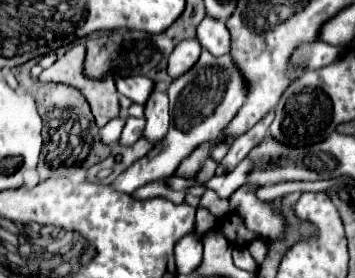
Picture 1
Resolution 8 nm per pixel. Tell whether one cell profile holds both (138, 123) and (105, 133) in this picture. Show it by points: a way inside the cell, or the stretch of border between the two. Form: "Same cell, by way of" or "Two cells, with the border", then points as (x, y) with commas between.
Two cells, with the border (116, 144), (117, 141), (120, 139), (124, 126), (126, 125), (127, 116)

